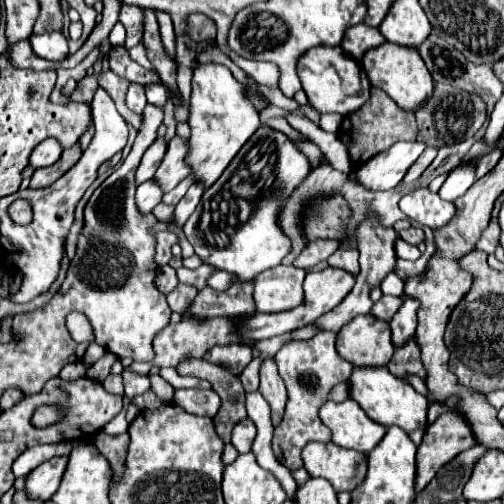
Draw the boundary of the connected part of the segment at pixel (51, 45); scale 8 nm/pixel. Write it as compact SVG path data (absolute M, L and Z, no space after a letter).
M51 31L51 33L43 33L43 35L31 35L31 49L37 57L47 59L47 61L63 61L69 53L67 49L67 39L61 31Z

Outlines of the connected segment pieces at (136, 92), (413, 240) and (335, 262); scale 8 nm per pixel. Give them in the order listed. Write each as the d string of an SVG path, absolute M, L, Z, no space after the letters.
M131 83L131 85L129 85L129 91L127 91L127 107L129 107L133 113L143 113L145 105L147 105L145 87Z
M409 227L405 231L399 231L399 235L403 241L407 241L411 245L419 245L423 241L423 231L419 227Z
M341 245L341 249L337 249L327 261L331 267L339 267L343 271L349 271L351 275L359 273L359 251L351 245Z

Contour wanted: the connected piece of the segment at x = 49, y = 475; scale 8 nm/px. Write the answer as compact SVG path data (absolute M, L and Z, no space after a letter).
M53 457L33 469L25 479L25 493L27 499L33 501L47 501L57 491L61 477L67 467L67 457Z

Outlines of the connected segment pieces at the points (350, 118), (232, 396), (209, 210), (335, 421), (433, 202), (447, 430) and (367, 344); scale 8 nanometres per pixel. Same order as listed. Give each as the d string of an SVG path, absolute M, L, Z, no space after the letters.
M373 87L369 101L361 109L357 109L355 113L343 117L337 137L347 147L349 161L355 167L359 167L365 161L369 161L371 157L389 149L397 141L413 141L417 137L417 123L415 123L415 115L411 111L399 109L397 103L387 93Z
M183 361L177 371L181 375L193 375L199 379L205 379L211 383L213 391L221 397L221 407L217 415L213 417L215 421L215 431L223 439L223 443L229 443L231 439L231 429L247 417L245 411L245 389L241 385L241 379L217 365L211 365L209 361Z
M261 125L255 137L243 145L231 165L223 171L219 181L203 193L195 213L183 227L187 241L193 245L201 263L235 275L235 283L253 281L259 273L279 265L291 251L291 243L277 227L275 215L281 209L283 191L291 193L309 171L309 159L287 135Z
M351 399L343 403L327 401L319 409L319 417L331 429L331 441L345 449L369 453L385 435L385 427L371 421Z
M417 189L405 195L401 199L401 209L407 217L431 229L447 225L455 215L455 205L443 201L437 193L431 193L429 189Z
M447 411L427 427L423 441L417 449L417 479L415 491L423 491L433 475L457 457L461 451L473 447L477 441L471 435L467 421L457 411Z
M371 313L353 317L337 333L337 353L355 367L387 365L393 351L389 323L379 321Z

